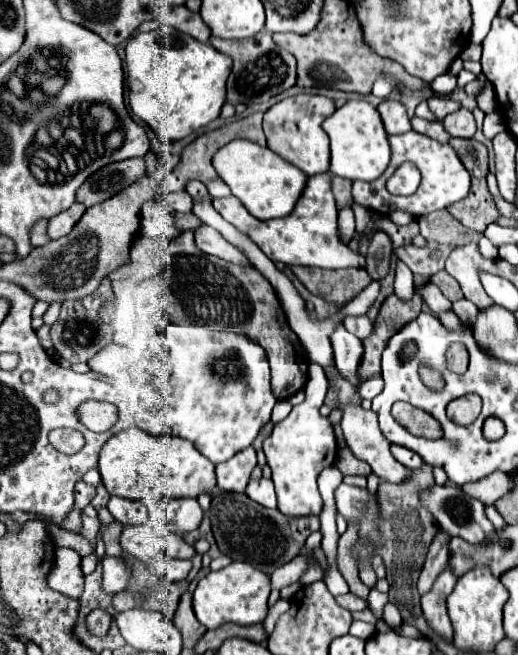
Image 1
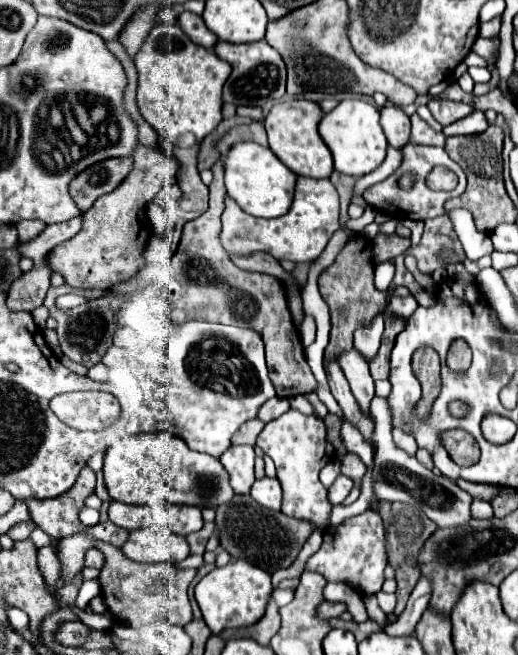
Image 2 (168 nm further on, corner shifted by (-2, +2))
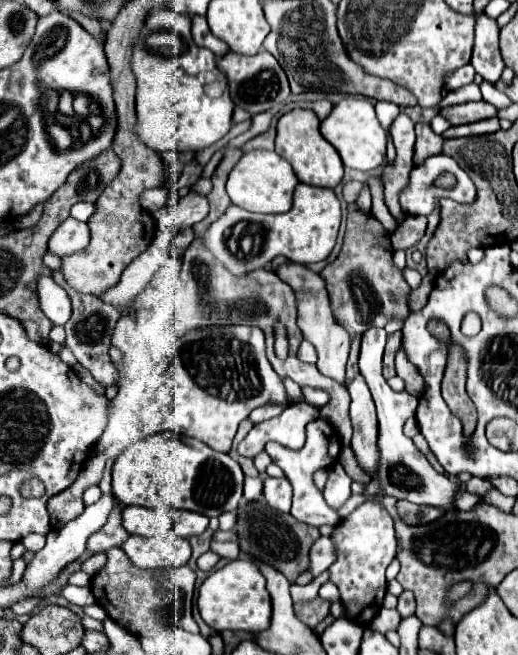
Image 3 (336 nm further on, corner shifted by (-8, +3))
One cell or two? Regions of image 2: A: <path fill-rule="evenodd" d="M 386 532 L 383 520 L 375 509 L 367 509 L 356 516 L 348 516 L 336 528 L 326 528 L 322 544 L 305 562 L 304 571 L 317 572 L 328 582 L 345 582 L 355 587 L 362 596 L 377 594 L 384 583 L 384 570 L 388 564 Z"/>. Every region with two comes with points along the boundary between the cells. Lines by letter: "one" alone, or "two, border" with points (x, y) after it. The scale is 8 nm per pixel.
A: one

